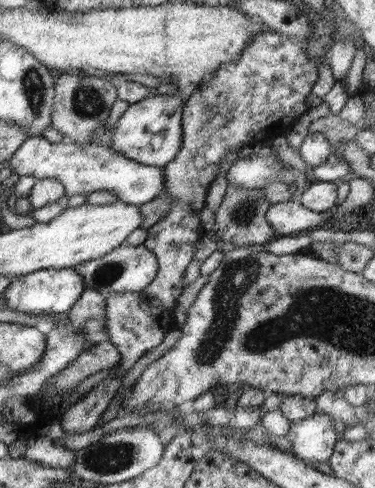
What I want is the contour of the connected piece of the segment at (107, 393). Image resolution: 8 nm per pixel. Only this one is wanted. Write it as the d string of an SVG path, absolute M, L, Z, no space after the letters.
M122 377L99 382L83 396L82 401L61 415L59 424L62 429L68 433L93 429L116 396L121 383Z

